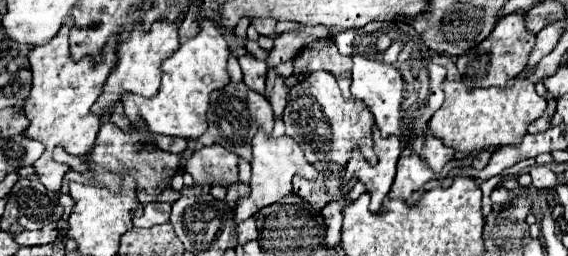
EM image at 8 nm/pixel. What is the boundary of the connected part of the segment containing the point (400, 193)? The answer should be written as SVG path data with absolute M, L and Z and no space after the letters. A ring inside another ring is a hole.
M402 155L398 159L398 173L394 179L394 185L388 193L390 199L408 199L414 191L420 191L430 179L444 179L452 169L456 167L468 167L472 163L474 155L468 155L466 159L452 159L446 163L446 167L440 173L433 171L418 157L418 155Z

